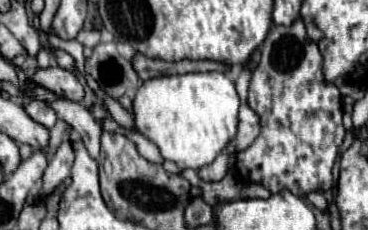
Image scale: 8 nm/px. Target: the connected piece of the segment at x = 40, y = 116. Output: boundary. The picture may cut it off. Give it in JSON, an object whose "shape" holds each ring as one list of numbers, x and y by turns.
{"shape":[[31,100,31,102,25,106,25,112,27,112,35,122,43,124,45,128,53,128,53,124,57,122,57,116,55,116,53,108,51,108,51,106,45,106,45,102,33,102,33,100]]}

